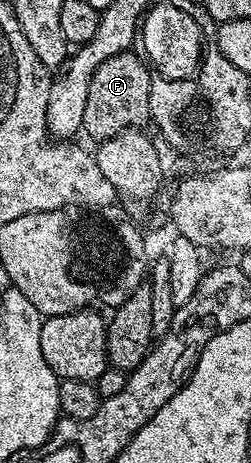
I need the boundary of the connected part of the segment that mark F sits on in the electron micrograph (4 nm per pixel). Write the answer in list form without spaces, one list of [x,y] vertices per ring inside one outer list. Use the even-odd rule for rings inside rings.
[[[126,51],[107,58],[95,71],[91,79],[91,87],[87,91],[87,111],[83,111],[83,129],[94,137],[94,142],[100,143],[123,132],[124,129],[144,126],[144,121],[150,120],[149,116],[149,92],[151,91],[151,79],[149,78],[149,66],[136,52]]]

